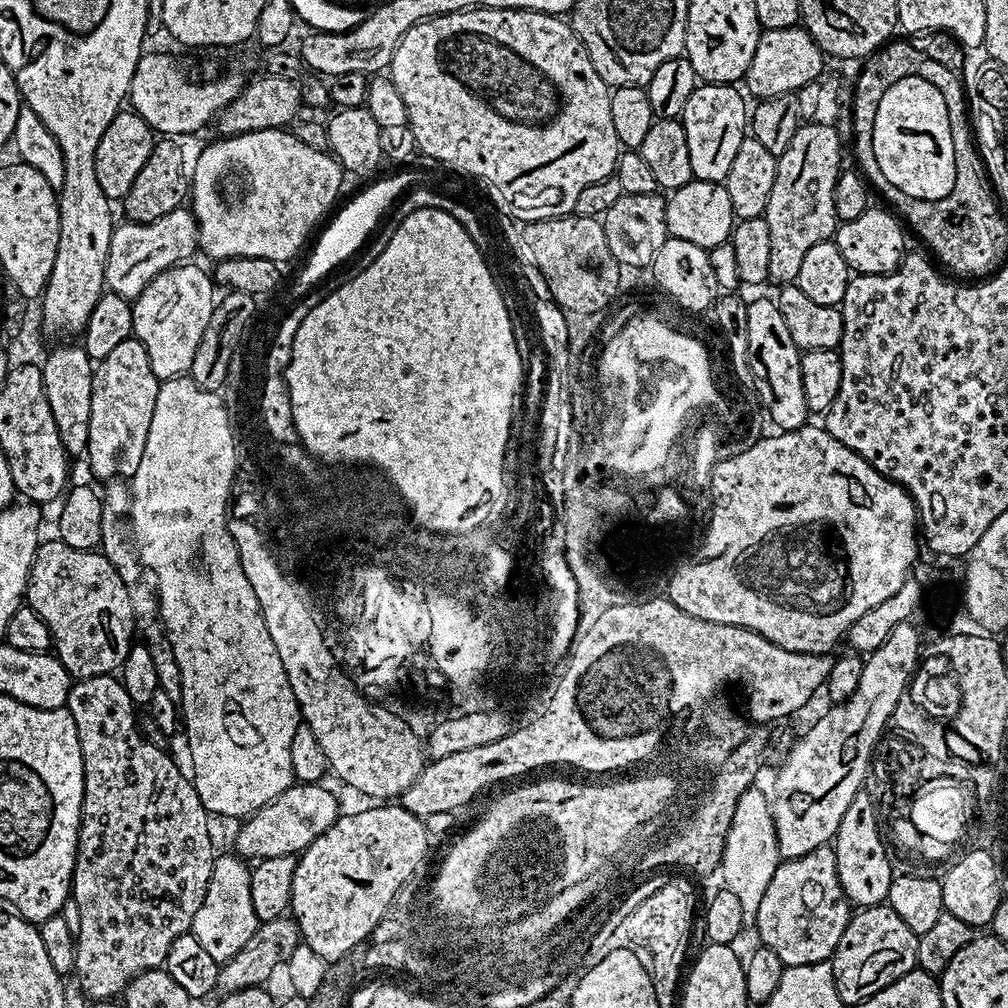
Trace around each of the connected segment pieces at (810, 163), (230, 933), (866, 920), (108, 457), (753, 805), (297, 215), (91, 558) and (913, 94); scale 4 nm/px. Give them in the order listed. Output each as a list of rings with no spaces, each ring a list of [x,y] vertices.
[[[801,123],[790,138],[790,146],[776,161],[774,190],[770,190],[770,202],[763,217],[770,226],[770,270],[768,280],[783,286],[798,278],[798,269],[806,250],[818,246],[818,242],[832,240],[838,227],[834,210],[834,190],[842,171],[840,143],[842,137],[830,123]]]
[[[234,854],[215,857],[206,897],[192,919],[191,935],[198,938],[198,942],[219,964],[242,950],[260,925],[250,897],[251,869],[244,864],[245,861]]]
[[[887,903],[859,909],[849,919],[838,946],[832,952],[834,986],[845,1006],[858,1006],[866,998],[878,994],[890,982],[917,967],[918,937]]]
[[[129,338],[126,342],[110,350],[104,360],[95,365],[90,394],[90,434],[86,461],[92,467],[100,482],[116,482],[121,478],[131,478],[142,462],[142,450],[146,450],[146,438],[150,434],[150,418],[154,418],[154,402],[158,398],[161,381],[150,366],[150,357],[142,341]]]
[[[751,787],[736,801],[735,814],[725,839],[720,867],[725,889],[737,895],[745,921],[748,922],[755,919],[762,895],[766,892],[766,887],[782,858],[777,849],[776,827],[773,824],[769,797],[758,788]]]
[[[283,128],[216,138],[213,144],[201,150],[196,169],[193,167],[190,172],[190,209],[196,217],[199,251],[204,251],[212,262],[239,256],[285,262],[304,243],[309,243],[312,227],[333,211],[332,203],[344,179],[346,173],[335,156],[314,150],[314,146],[306,146],[306,142]]]
[[[53,538],[52,541],[41,543],[40,549],[36,551],[36,560],[32,563],[32,576],[28,580],[28,591],[26,593],[26,604],[40,616],[41,620],[49,628],[50,635],[54,641],[54,655],[73,681],[85,680],[86,678],[94,678],[95,676],[107,676],[115,673],[117,670],[123,669],[124,659],[128,657],[134,643],[134,633],[136,632],[136,615],[134,614],[134,606],[130,602],[130,590],[126,586],[126,582],[122,578],[122,574],[118,574],[109,560],[107,560],[100,550],[78,550],[74,546],[65,544],[59,538]]]
[[[907,76],[902,82],[894,82],[882,102],[878,102],[878,114],[874,114],[874,158],[878,158],[878,170],[886,174],[886,182],[898,186],[902,194],[915,200],[940,200],[954,186],[956,173],[956,139],[952,137],[950,118],[942,94],[928,79],[922,76]]]

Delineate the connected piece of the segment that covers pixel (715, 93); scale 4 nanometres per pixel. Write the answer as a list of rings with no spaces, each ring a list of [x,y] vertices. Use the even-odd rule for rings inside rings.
[[[701,83],[686,102],[682,123],[686,130],[686,146],[690,150],[690,170],[698,180],[722,182],[730,174],[730,165],[742,146],[750,124],[750,108],[744,105],[739,87],[730,84]]]

